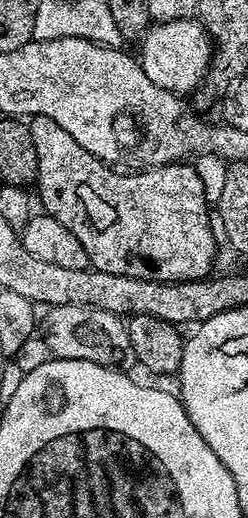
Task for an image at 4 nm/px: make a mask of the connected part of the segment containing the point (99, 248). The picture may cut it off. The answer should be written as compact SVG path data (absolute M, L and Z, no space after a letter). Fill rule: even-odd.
M32 116L28 120L31 129L31 141L35 141L35 153L39 153L39 173L35 184L35 195L41 198L44 214L55 217L55 221L62 223L65 228L71 229L71 233L75 233L75 237L79 240L79 245L83 245L83 249L87 249L87 257L89 258L89 266L95 271L103 273L119 273L123 277L135 277L143 281L159 281L160 283L182 283L188 279L206 278L213 270L213 258L217 255L217 239L213 236L213 227L209 224L209 211L211 215L211 204L207 197L204 196L203 184L200 180L196 169L188 162L168 163L162 167L151 167L148 169L138 170L136 173L126 173L121 169L114 169L108 163L102 163L101 160L94 157L91 153L87 153L87 149L83 149L83 145L79 145L79 141L75 141L75 137L71 137L71 133L67 133L67 129L63 129L63 125L55 125L55 121L51 121L51 117Z

